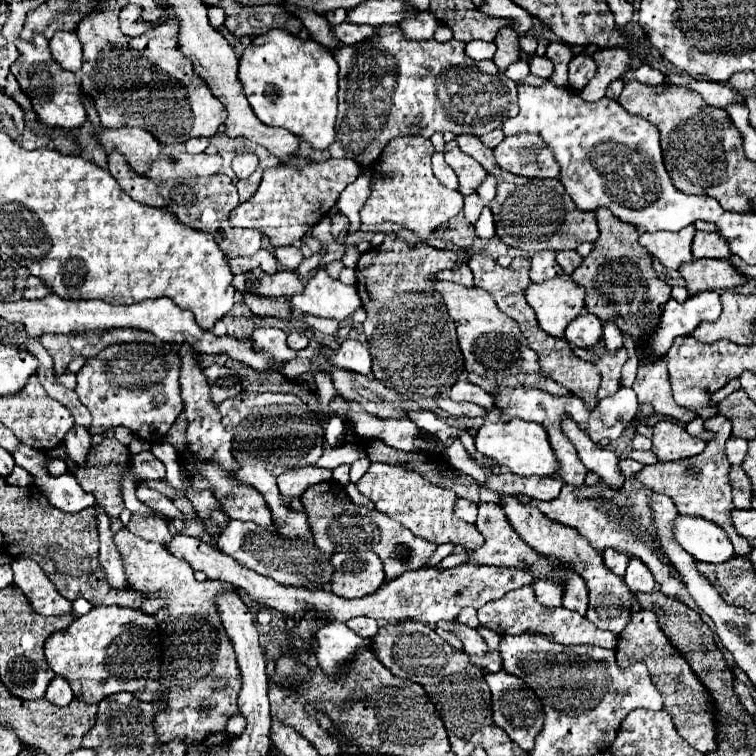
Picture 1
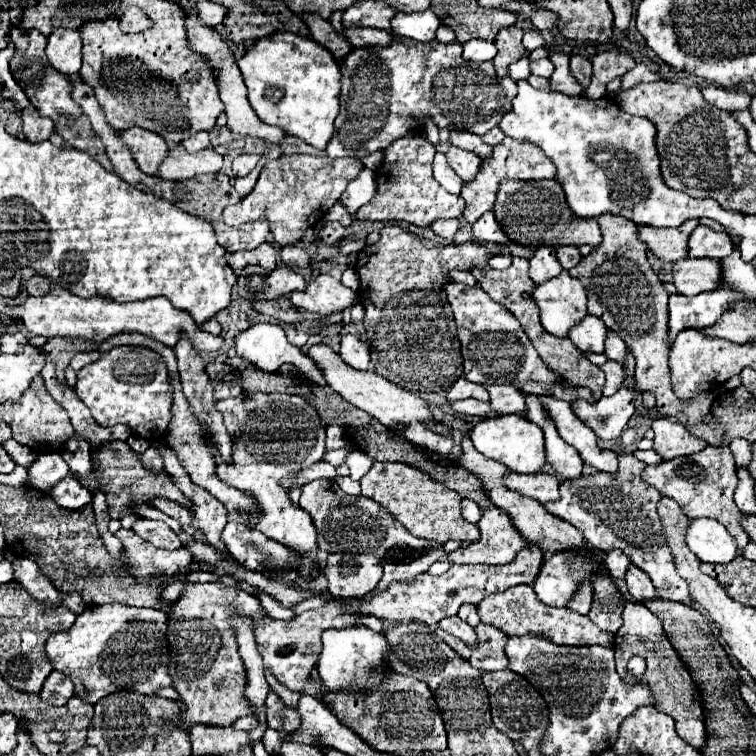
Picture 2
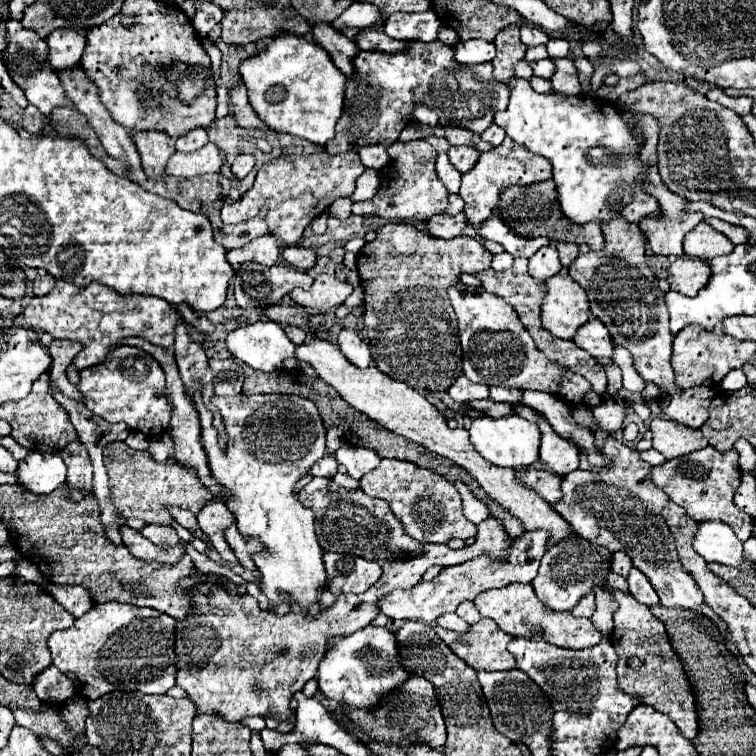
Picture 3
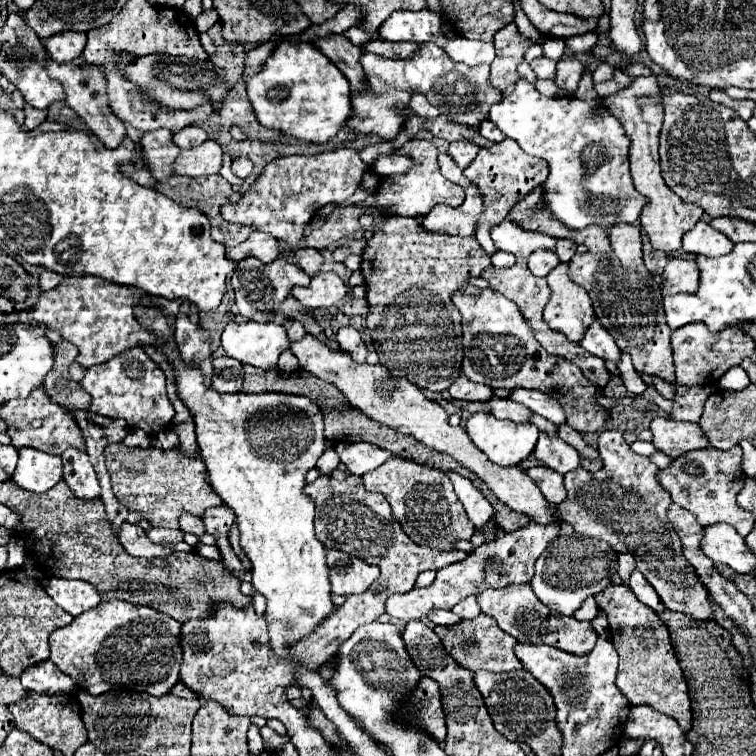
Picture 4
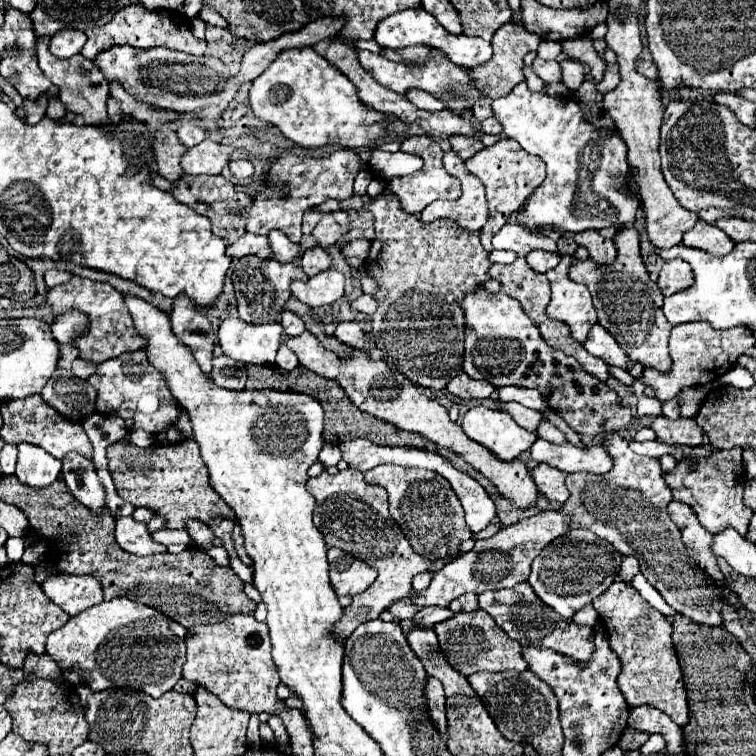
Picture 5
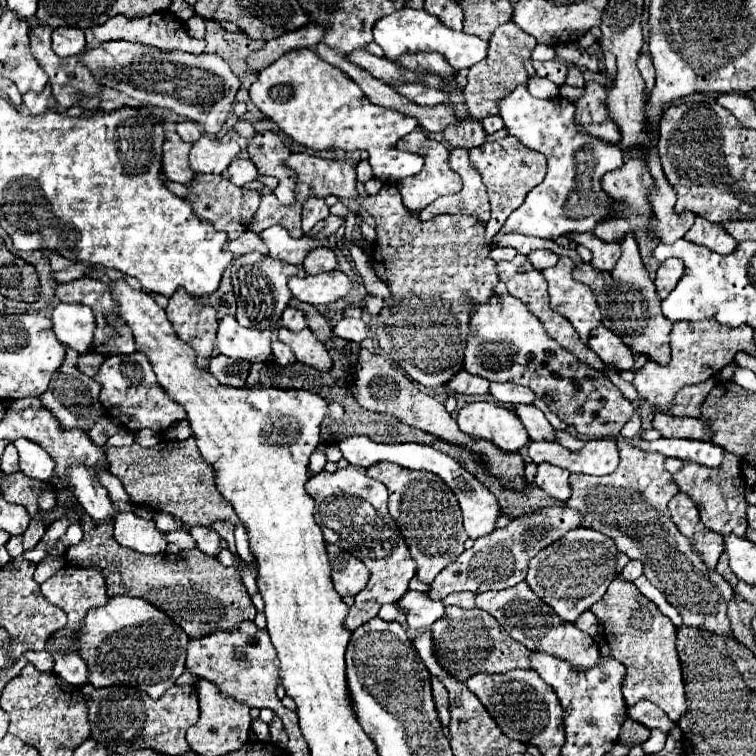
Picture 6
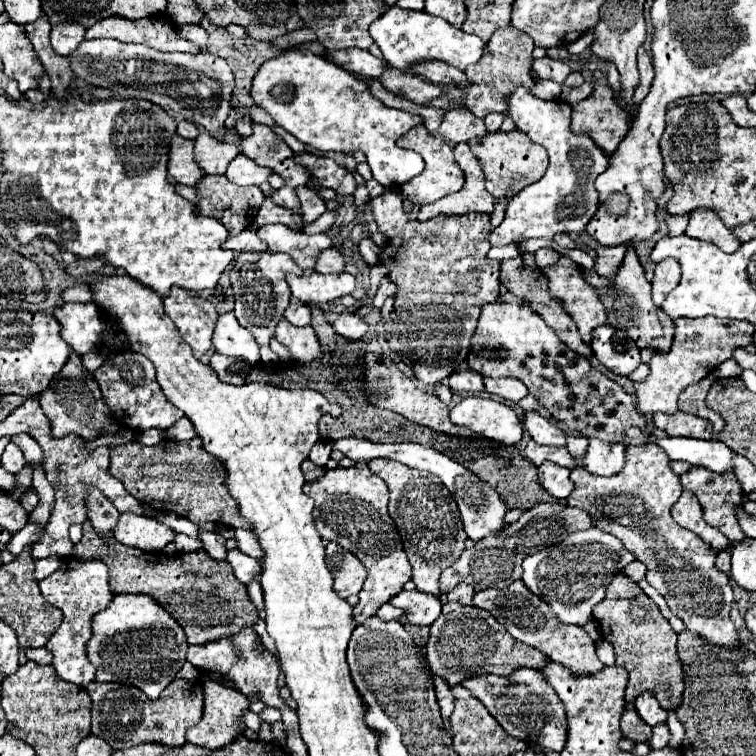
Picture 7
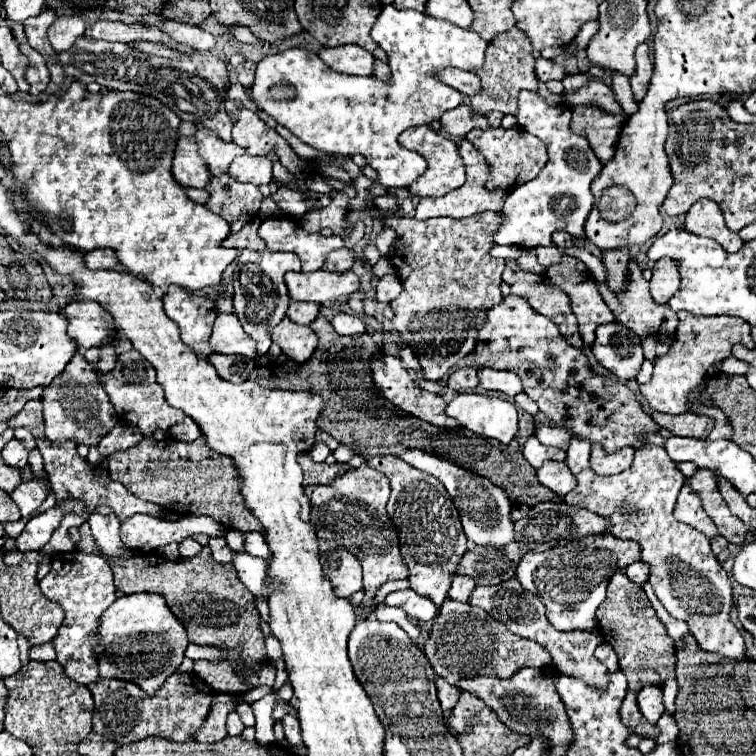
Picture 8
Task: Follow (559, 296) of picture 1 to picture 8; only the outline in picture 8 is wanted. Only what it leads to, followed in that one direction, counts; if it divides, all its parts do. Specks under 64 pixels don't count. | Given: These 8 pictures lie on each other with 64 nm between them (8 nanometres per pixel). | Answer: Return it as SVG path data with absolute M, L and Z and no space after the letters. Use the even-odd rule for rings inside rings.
M564 254L564 258L562 258L560 264L546 268L546 272L548 272L550 280L552 280L556 286L560 286L560 288L568 294L572 312L574 312L576 318L578 318L580 336L582 336L582 340L584 340L588 346L592 346L592 344L594 344L594 330L596 330L600 324L614 322L614 314L612 314L610 308L604 304L604 300L602 300L602 296L600 296L600 292L598 292L598 286L596 286L596 282L594 282L592 272L586 268L584 262L580 262L578 258L572 258L572 256L568 256L568 254Z

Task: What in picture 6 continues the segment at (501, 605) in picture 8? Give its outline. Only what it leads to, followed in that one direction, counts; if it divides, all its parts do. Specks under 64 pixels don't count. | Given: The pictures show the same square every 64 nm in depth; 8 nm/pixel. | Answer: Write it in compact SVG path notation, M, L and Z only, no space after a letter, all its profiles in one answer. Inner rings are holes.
M520 582L512 588L504 588L498 592L488 590L482 594L476 594L476 606L480 610L486 610L488 614L492 614L514 640L522 642L524 646L528 646L534 652L550 654L554 658L570 662L578 670L588 670L598 664L598 658L600 658L598 644L586 632L576 628L574 624L564 622L552 610L552 606L548 606L546 602L540 602L540 598L530 590L530 586L526 582Z

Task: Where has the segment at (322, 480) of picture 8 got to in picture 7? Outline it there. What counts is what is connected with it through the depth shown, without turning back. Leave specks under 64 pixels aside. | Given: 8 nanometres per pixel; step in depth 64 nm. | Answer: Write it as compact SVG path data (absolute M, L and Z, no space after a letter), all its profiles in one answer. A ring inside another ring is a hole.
M304 460L304 462L302 462L302 472L304 472L306 482L316 482L316 480L320 480L328 470L326 470L326 468L322 468L322 466L312 464L310 460Z

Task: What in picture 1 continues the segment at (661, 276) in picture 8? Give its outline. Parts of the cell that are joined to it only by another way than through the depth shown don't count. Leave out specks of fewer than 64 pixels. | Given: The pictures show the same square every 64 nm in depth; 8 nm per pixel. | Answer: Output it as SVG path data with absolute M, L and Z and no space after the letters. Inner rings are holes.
M692 260L678 268L680 276L686 282L686 290L690 296L706 292L706 290L726 290L734 286L742 286L746 280L732 270L732 264L728 260Z

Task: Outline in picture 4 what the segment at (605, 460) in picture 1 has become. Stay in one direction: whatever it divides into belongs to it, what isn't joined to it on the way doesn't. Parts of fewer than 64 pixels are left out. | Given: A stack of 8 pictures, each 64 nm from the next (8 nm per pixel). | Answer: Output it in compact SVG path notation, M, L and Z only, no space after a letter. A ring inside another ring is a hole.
M516 388L516 390L510 390L508 394L508 400L514 400L518 404L524 404L526 408L530 408L532 412L548 418L550 422L554 422L556 426L564 424L566 418L564 418L564 410L562 406L550 398L548 394L540 392L540 390L526 390L526 388Z

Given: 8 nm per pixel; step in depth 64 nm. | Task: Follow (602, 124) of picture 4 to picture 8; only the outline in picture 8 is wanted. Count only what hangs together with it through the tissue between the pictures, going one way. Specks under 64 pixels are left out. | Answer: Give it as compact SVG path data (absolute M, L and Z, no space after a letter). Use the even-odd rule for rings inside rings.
M524 90L518 96L516 118L526 132L544 140L548 148L548 162L534 180L508 192L508 200L502 208L506 218L496 232L494 242L516 244L520 248L536 248L550 246L554 230L564 230L570 236L582 236L586 216L594 202L590 182L602 170L602 164L598 162L598 158L594 158L588 140L584 136L572 134L570 110L564 108L564 104L548 106L540 94Z

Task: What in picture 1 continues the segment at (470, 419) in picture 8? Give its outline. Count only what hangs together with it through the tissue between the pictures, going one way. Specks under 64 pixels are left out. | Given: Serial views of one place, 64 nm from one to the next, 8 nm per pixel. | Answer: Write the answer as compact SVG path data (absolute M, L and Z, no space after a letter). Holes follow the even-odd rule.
M520 418L508 420L508 422L484 422L480 426L480 430L474 436L476 442L476 450L480 454L484 454L486 458L496 460L500 466L510 468L510 472L518 474L518 476L552 476L558 472L558 462L556 456L552 454L548 436L544 432L544 428L540 424L534 422L526 422Z

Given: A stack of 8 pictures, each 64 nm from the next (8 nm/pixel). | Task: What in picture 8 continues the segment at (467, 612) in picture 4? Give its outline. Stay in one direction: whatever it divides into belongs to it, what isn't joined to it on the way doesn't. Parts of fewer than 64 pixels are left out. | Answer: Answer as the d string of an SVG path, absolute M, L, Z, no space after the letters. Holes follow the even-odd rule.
M456 574L448 596L454 598L454 600L460 600L460 602L466 602L468 596L470 596L470 592L474 590L474 586L476 586L476 580L474 578L470 578L466 574Z

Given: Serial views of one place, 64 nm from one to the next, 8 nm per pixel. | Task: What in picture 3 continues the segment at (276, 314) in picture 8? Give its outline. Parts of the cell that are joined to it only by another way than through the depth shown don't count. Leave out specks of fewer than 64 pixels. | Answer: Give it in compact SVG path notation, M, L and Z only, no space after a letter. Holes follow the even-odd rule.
M244 262L240 264L240 268L234 274L234 296L236 296L236 304L240 310L244 312L256 312L262 318L260 320L268 320L264 316L264 312L274 306L280 304L282 298L292 292L296 286L312 286L312 276L308 276L306 272L296 270L290 264L274 264L274 266L262 266L258 262Z

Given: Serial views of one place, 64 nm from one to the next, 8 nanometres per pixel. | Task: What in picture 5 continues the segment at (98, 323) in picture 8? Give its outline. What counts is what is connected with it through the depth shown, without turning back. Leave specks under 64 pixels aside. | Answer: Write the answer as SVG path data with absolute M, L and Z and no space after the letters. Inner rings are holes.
M74 308L58 314L52 324L52 336L56 338L58 344L74 346L76 334L80 336L80 334L84 334L84 330L88 330L88 314L74 310Z

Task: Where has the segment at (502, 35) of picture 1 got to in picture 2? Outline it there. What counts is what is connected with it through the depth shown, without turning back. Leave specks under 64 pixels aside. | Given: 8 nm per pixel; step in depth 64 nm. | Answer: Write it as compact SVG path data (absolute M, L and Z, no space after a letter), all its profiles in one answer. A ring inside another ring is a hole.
M508 26L502 28L494 40L498 54L492 60L496 68L496 76L504 78L508 76L508 66L516 60L520 60L526 54L526 48L522 46L522 28L520 26Z

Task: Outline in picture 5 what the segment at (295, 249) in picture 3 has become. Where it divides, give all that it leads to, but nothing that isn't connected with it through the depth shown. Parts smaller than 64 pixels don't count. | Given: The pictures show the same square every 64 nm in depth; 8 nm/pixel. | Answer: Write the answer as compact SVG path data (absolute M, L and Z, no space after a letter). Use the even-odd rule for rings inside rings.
M320 246L308 248L308 250L304 250L304 254L300 258L300 266L308 276L316 276L318 272L324 272L332 266L332 256Z

